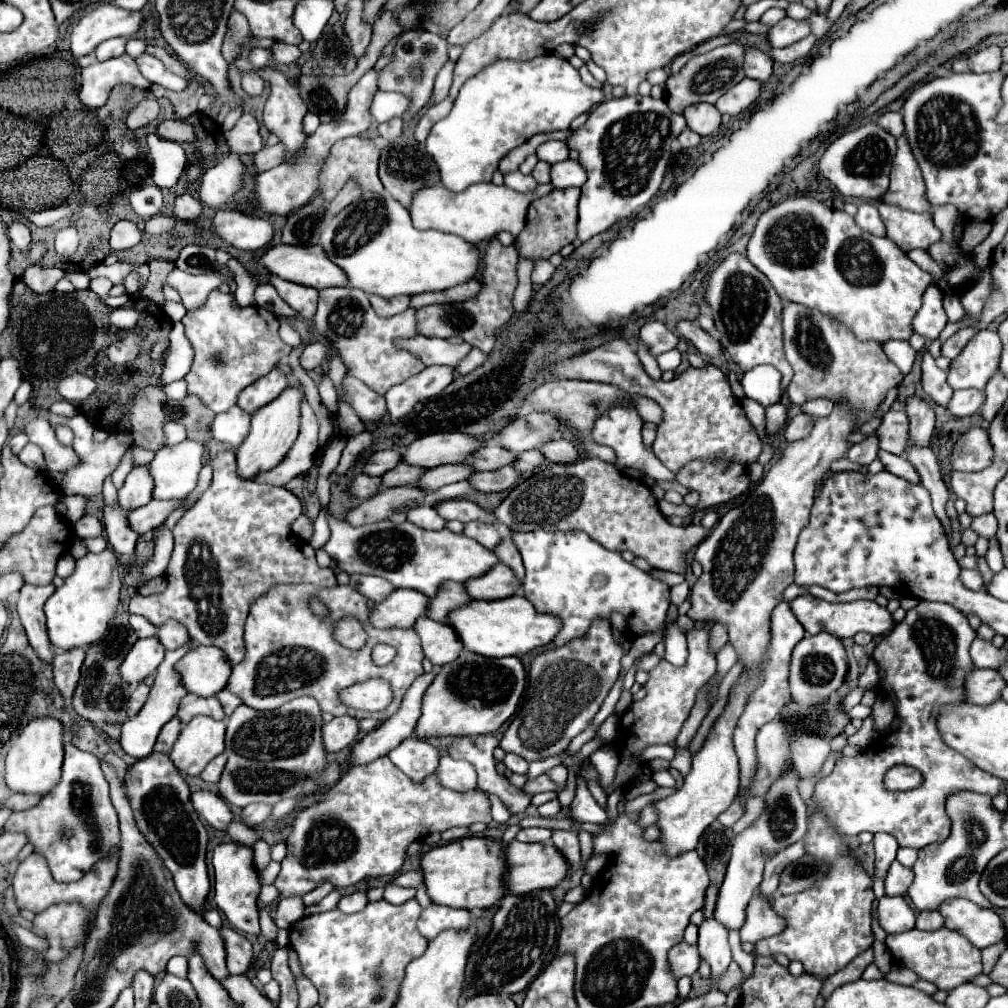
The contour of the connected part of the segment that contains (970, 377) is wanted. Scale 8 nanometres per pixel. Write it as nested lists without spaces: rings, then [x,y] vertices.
[[[980,331],[964,351],[950,363],[948,385],[952,389],[984,389],[998,369],[1002,343],[998,333]]]

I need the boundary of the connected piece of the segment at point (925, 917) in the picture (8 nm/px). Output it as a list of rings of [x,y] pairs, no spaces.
[[[922,911],[916,919],[916,927],[924,931],[934,931],[936,927],[942,927],[942,925],[944,925],[944,919],[940,911]]]

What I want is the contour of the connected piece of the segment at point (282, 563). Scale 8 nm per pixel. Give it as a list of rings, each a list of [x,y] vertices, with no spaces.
[[[226,451],[220,453],[214,461],[214,479],[208,491],[196,501],[196,505],[186,511],[176,527],[174,533],[174,553],[170,565],[166,569],[168,587],[158,595],[134,595],[130,599],[130,613],[146,617],[152,625],[160,627],[168,619],[176,619],[182,623],[192,641],[200,645],[214,645],[220,647],[230,665],[240,663],[244,657],[244,621],[248,615],[248,603],[260,597],[268,587],[276,583],[312,583],[318,587],[334,587],[336,577],[330,567],[318,567],[314,549],[300,537],[292,533],[292,523],[302,515],[300,499],[284,487],[268,487],[256,481],[242,479],[236,473],[236,457],[234,453]]]

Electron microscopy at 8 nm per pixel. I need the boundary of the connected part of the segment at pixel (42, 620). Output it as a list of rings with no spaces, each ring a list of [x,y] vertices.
[[[24,585],[20,589],[20,599],[18,599],[18,615],[20,615],[20,621],[26,629],[26,635],[28,635],[28,641],[30,645],[34,647],[34,651],[44,659],[44,661],[52,661],[52,653],[50,653],[50,641],[48,641],[48,635],[46,635],[46,617],[44,617],[44,603],[46,599],[54,593],[54,585],[42,585],[42,587],[36,587],[36,585]]]

